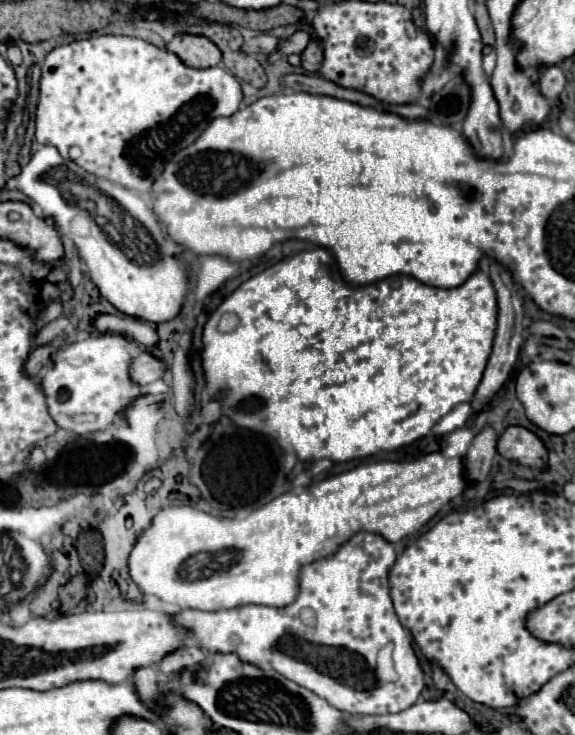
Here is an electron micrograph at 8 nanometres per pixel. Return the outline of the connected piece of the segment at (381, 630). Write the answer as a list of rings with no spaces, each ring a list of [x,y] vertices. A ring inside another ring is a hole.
[[[359,531],[333,555],[301,567],[297,599],[287,607],[243,605],[209,613],[183,609],[171,613],[171,617],[177,625],[187,629],[209,655],[235,653],[243,663],[263,671],[275,669],[343,713],[399,713],[419,699],[425,687],[425,673],[413,649],[411,635],[399,623],[393,609],[389,571],[395,561],[395,543],[377,533]],[[231,635],[239,635],[243,643],[233,647]],[[389,641],[395,643],[393,665],[399,681],[379,687],[375,681],[375,657]]]

